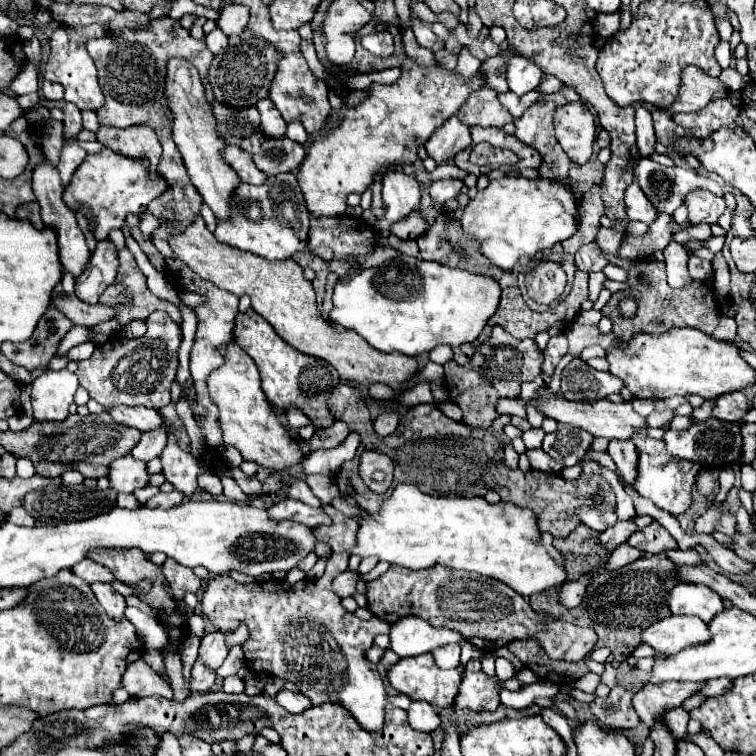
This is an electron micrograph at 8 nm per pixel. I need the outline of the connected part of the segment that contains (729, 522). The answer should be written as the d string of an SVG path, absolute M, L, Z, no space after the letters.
M711 508L695 520L695 532L705 532L705 534L723 532L723 534L733 536L735 534L735 516L729 514L727 510Z

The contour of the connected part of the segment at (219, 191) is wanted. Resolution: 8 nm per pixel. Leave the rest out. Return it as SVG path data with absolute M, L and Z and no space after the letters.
M171 58L167 62L167 74L165 74L165 98L169 104L169 110L173 114L173 140L177 144L177 150L181 152L181 158L185 162L187 174L191 184L199 190L203 196L203 202L213 210L217 220L227 220L231 214L229 202L241 184L235 170L225 162L223 150L225 142L221 140L217 132L217 122L213 116L213 106L205 98L205 86L199 78L197 68L183 60L183 58Z

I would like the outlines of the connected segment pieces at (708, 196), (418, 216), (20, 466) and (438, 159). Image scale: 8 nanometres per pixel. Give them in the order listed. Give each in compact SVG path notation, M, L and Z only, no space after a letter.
M703 188L689 192L685 198L685 204L689 208L691 224L701 224L701 222L715 224L717 218L725 212L725 200Z
M415 210L407 218L403 218L401 222L395 222L391 226L391 232L401 240L415 240L425 232L425 228L427 228L427 224L425 224L423 214L419 210Z
M19 458L16 464L16 474L21 478L28 479L35 475L36 472L28 458Z
M453 116L431 134L431 138L425 142L425 148L437 164L442 164L452 160L455 154L465 150L469 144L469 128L463 122L457 122L457 116Z

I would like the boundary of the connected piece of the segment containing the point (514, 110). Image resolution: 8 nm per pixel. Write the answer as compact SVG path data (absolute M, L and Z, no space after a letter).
M533 90L533 92L527 92L527 94L523 94L523 96L517 96L517 94L513 94L513 92L505 92L505 94L499 94L497 98L499 98L501 106L511 112L513 118L521 118L521 114L523 114L531 104L535 104L535 102L539 100L539 96L541 96L541 94L539 94L537 90Z

